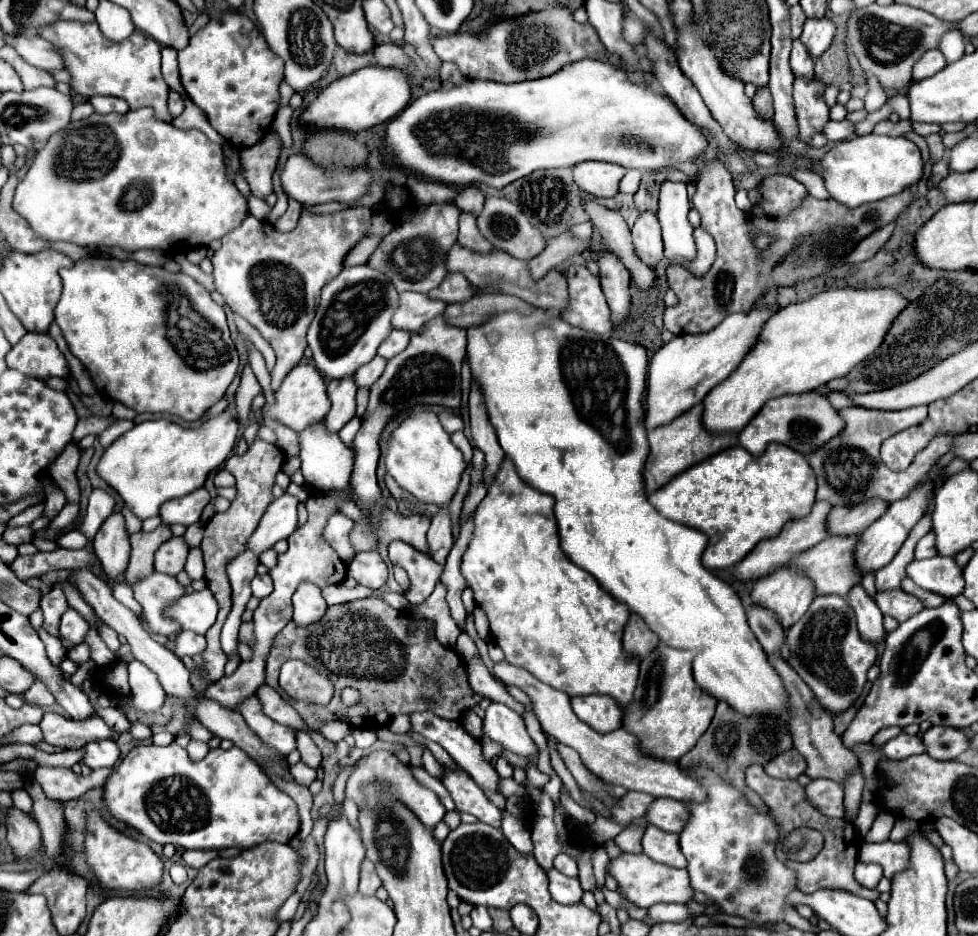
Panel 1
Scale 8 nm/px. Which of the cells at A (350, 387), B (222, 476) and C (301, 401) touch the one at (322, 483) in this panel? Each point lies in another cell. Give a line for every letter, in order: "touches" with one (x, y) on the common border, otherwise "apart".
A: touches (329, 429)
B: apart
C: touches (310, 425)

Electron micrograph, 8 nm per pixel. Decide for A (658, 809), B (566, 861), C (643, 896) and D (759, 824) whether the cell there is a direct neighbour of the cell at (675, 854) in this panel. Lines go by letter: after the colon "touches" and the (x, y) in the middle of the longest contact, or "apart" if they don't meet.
A: touches (663, 829)
B: apart
C: touches (662, 862)
D: touches (681, 851)

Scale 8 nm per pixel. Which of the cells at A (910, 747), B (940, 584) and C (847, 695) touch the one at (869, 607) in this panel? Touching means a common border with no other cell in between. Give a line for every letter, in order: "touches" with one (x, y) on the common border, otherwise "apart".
A: apart
B: apart
C: touches (856, 624)

